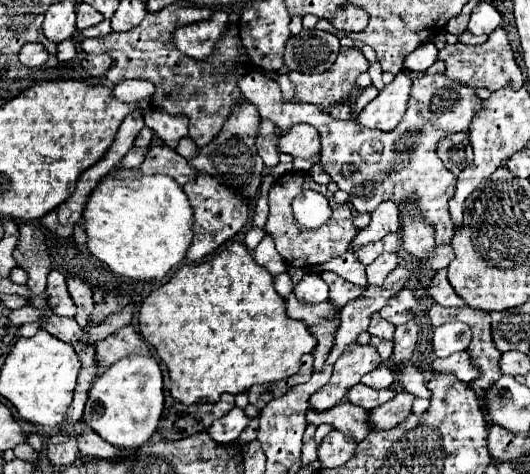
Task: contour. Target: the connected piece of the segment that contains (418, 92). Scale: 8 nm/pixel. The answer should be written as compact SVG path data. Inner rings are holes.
M257 70L245 74L239 80L239 88L243 96L257 106L261 118L273 120L279 128L307 122L321 132L321 164L339 188L349 194L349 202L359 214L371 214L385 200L393 200L397 206L413 202L409 214L413 218L421 216L433 226L437 246L449 244L455 226L447 204L455 194L457 178L443 166L443 162L437 162L435 148L443 136L469 130L469 122L477 114L477 108L481 108L481 100L475 96L473 88L449 80L445 74L423 74L413 78L407 112L393 132L359 132L355 122L335 120L313 104L287 102L281 96L279 84ZM343 164L355 166L355 172L351 172L351 176L343 176Z

